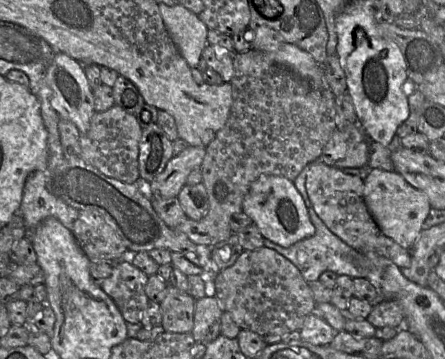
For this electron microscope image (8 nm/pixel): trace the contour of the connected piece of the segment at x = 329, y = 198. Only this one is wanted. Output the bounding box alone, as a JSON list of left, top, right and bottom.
[305,159,411,268]

